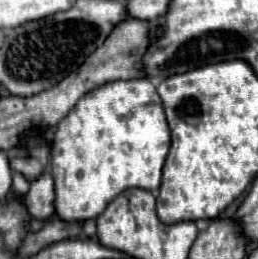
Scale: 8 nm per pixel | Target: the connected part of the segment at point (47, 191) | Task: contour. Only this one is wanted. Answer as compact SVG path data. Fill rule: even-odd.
M41 173L31 181L31 189L25 195L25 205L35 219L47 219L55 211L55 189L51 173Z

